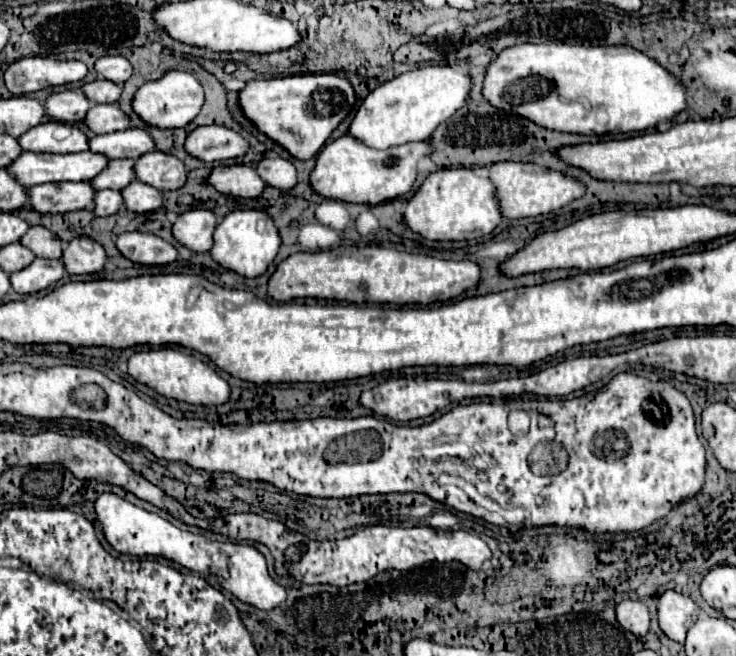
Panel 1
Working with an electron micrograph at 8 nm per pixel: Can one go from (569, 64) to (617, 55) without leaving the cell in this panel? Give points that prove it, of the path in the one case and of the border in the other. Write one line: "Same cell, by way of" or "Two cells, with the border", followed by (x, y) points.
Same cell, by way of (594, 74)

